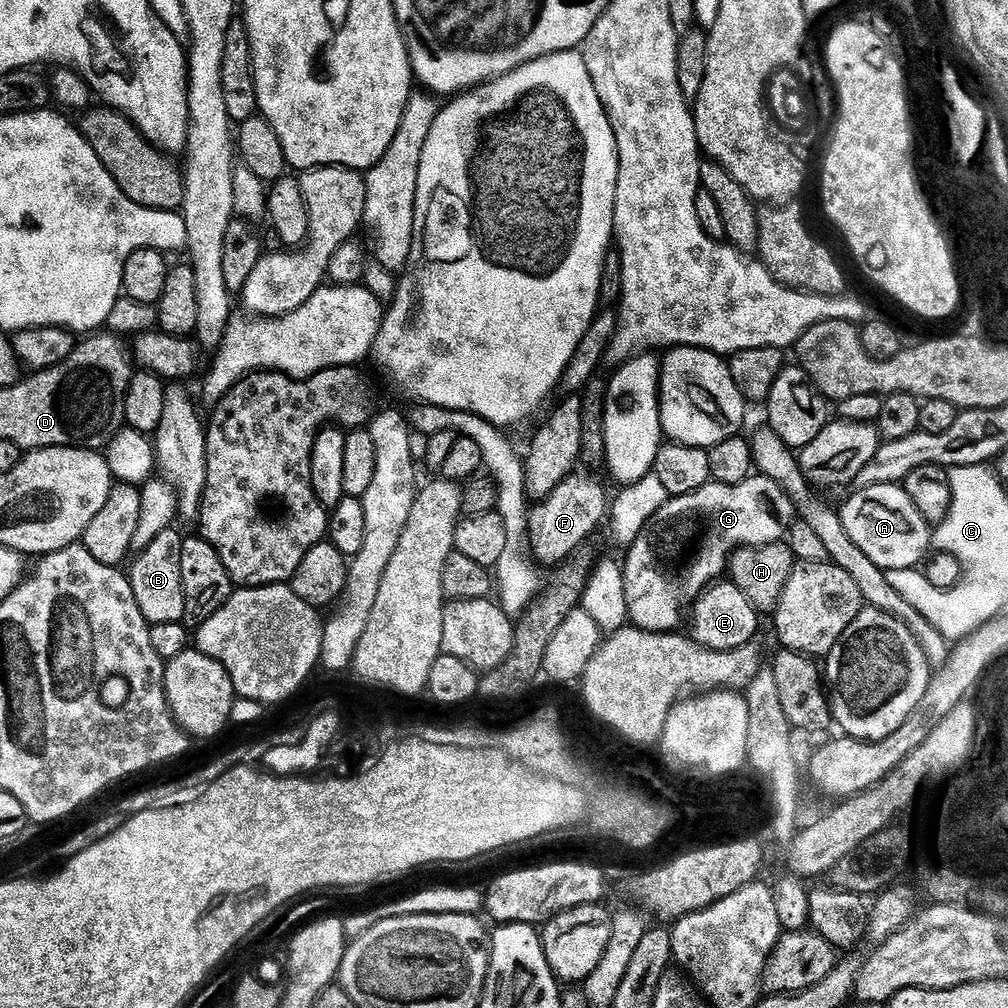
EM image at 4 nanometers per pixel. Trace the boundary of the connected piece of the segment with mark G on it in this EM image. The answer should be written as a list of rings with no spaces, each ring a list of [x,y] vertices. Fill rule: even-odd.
[[[754,474],[746,482],[738,482],[738,486],[709,482],[702,490],[669,498],[652,517],[651,530],[641,532],[627,549],[628,561],[622,564],[629,621],[645,632],[671,633],[680,618],[680,606],[688,592],[695,593],[703,589],[716,578],[714,576],[718,572],[725,571],[730,555],[728,544],[775,544],[785,539],[786,530],[791,529],[796,519],[797,512],[784,493],[784,488],[770,477],[759,474]],[[674,518],[699,520],[697,545],[692,547],[688,540],[679,541],[678,547],[684,551],[684,565],[680,569],[668,568],[663,572],[658,562],[660,548],[656,545],[656,536],[652,531],[662,531],[664,524],[671,525]]]

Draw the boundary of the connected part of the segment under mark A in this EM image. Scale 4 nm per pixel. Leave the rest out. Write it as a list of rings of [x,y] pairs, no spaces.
[[[899,483],[872,484],[869,488],[860,488],[838,513],[849,538],[871,562],[889,573],[912,568],[916,563],[919,565],[929,551],[929,521],[918,510],[918,506],[914,506],[914,502]]]

